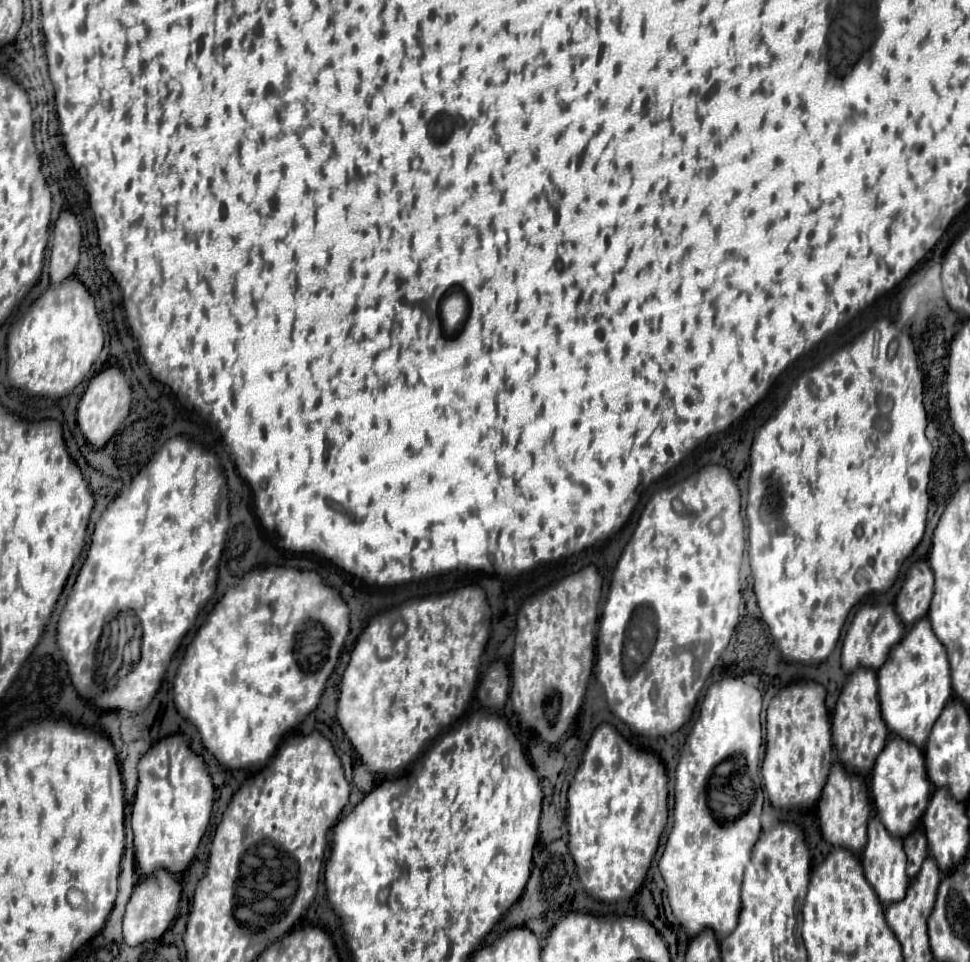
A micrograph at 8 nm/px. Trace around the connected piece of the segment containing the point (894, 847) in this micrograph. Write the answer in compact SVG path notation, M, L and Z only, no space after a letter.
M872 816L868 822L868 842L862 850L862 866L864 866L864 876L870 882L870 886L874 888L874 892L878 894L882 904L890 904L890 902L898 902L904 898L906 888L908 888L908 874L906 874L906 854L902 848L902 840L900 838L892 838L892 834L888 834L888 830L884 830L884 826L880 826L880 818Z

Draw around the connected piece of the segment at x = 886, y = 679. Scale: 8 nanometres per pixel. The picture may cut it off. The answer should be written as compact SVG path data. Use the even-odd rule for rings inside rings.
M920 618L912 630L906 630L904 638L890 650L888 660L882 668L878 668L876 676L882 716L888 730L922 748L932 724L940 716L944 704L952 698L946 650L934 636L928 618Z

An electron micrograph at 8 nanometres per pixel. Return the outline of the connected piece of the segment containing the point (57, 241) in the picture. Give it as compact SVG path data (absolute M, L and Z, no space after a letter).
M62 210L56 224L54 224L54 238L50 250L50 280L62 282L64 278L72 276L80 256L82 232L80 222L70 210Z

